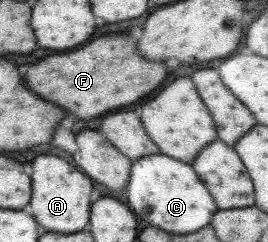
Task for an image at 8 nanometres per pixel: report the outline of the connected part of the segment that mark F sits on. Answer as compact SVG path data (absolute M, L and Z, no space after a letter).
M108 34L106 38L94 38L76 52L42 58L42 62L36 62L24 74L24 80L28 88L44 100L62 106L82 120L88 120L108 110L138 102L158 88L166 74L168 68L162 62L148 62L138 56L134 38L124 34Z

